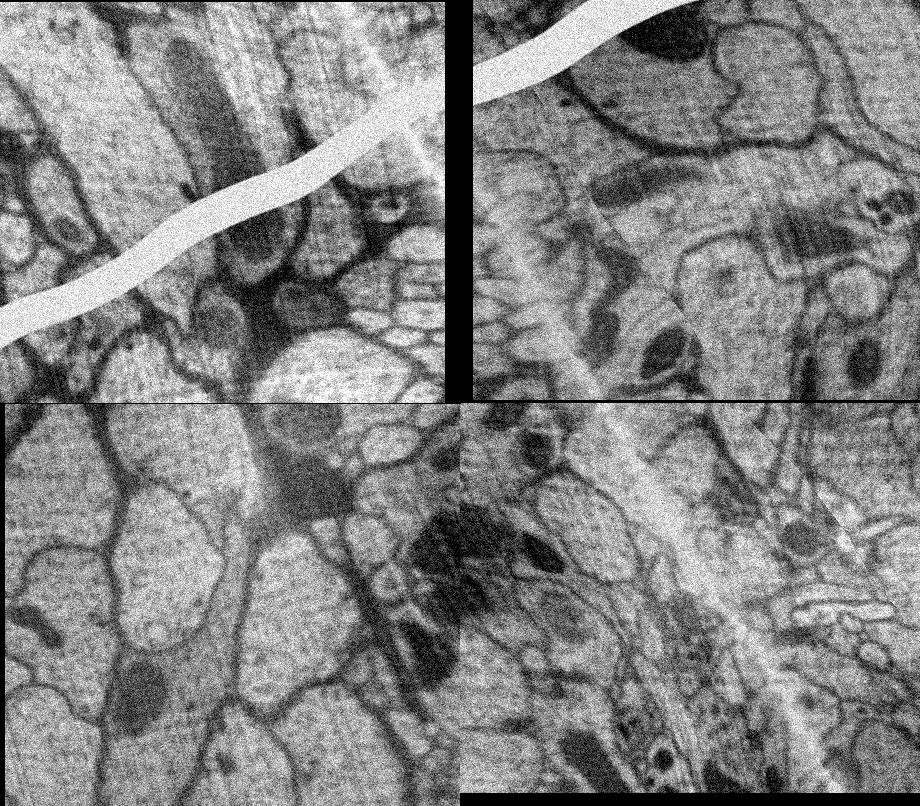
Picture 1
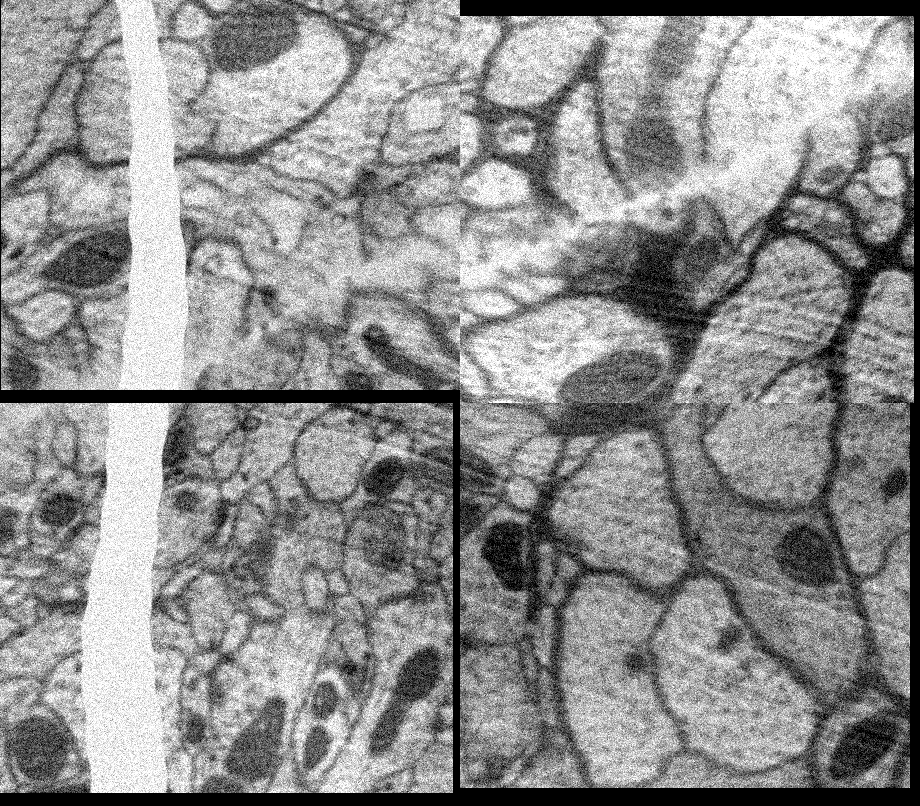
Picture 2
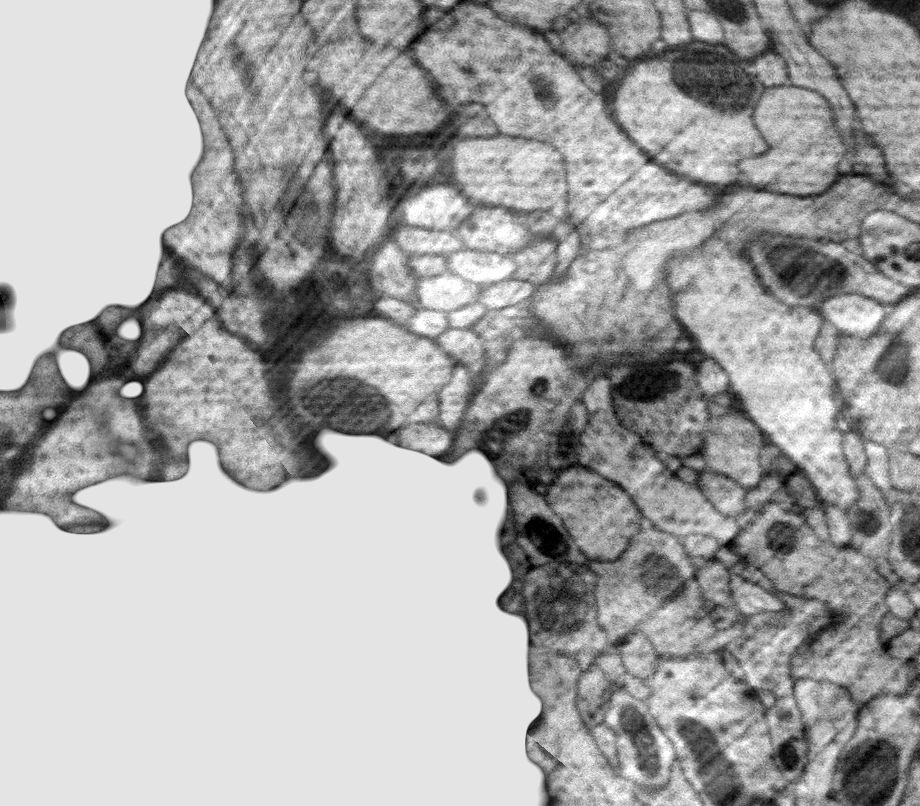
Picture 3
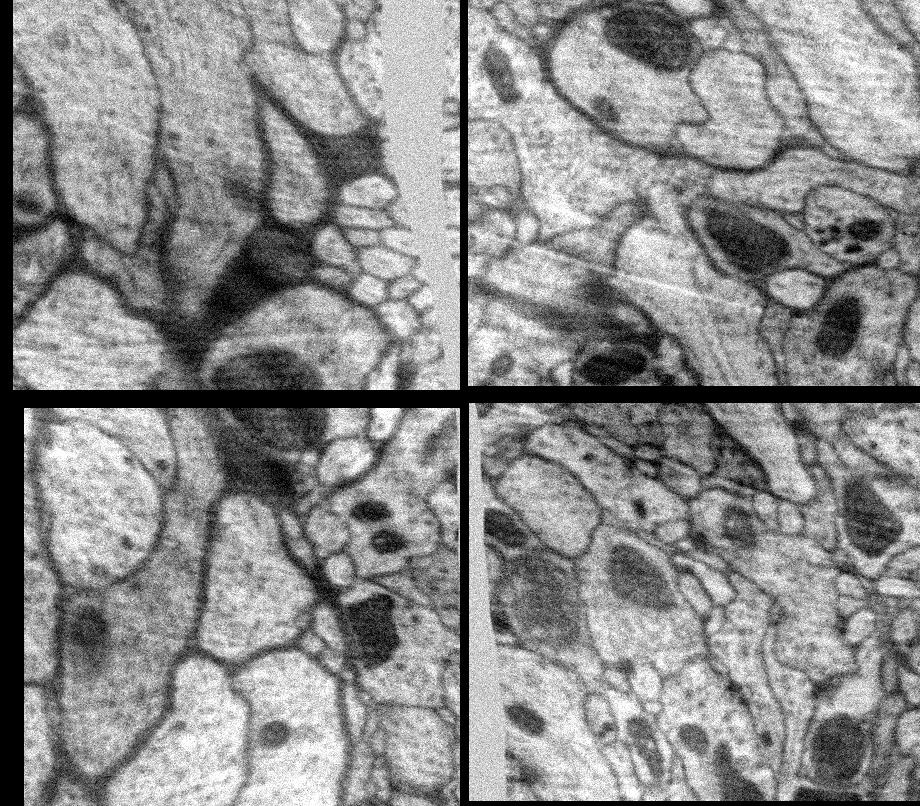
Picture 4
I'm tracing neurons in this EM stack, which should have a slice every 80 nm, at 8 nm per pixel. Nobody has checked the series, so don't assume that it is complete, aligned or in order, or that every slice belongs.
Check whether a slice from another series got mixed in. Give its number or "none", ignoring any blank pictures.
none

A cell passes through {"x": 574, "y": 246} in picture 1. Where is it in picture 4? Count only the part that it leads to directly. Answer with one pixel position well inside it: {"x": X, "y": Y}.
{"x": 493, "y": 233}

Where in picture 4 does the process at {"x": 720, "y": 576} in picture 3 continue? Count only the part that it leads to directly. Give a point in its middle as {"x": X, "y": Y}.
{"x": 690, "y": 587}

